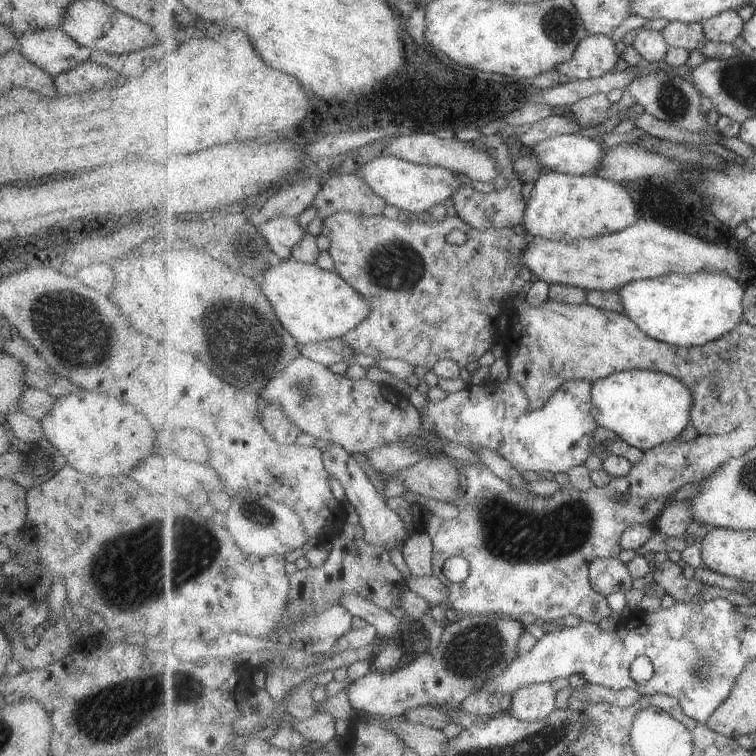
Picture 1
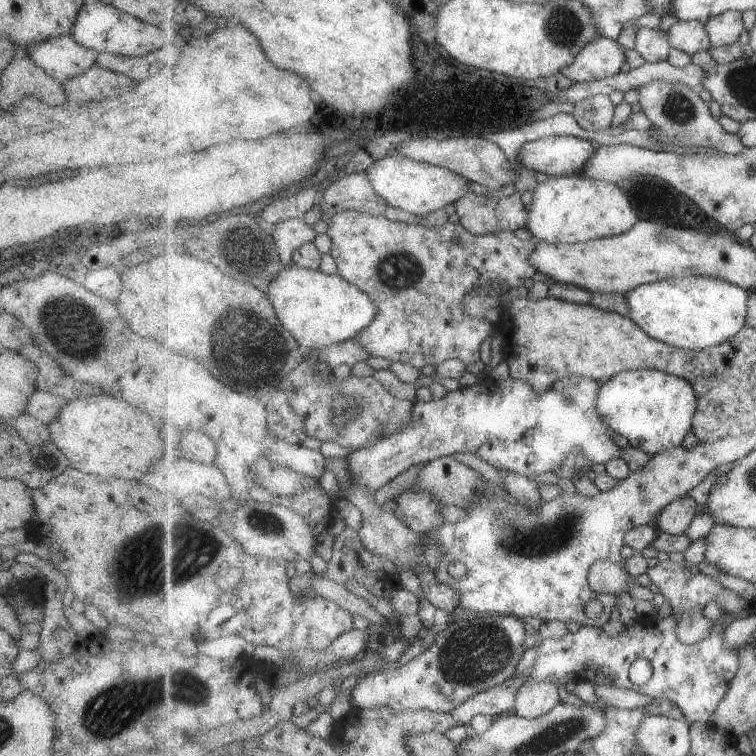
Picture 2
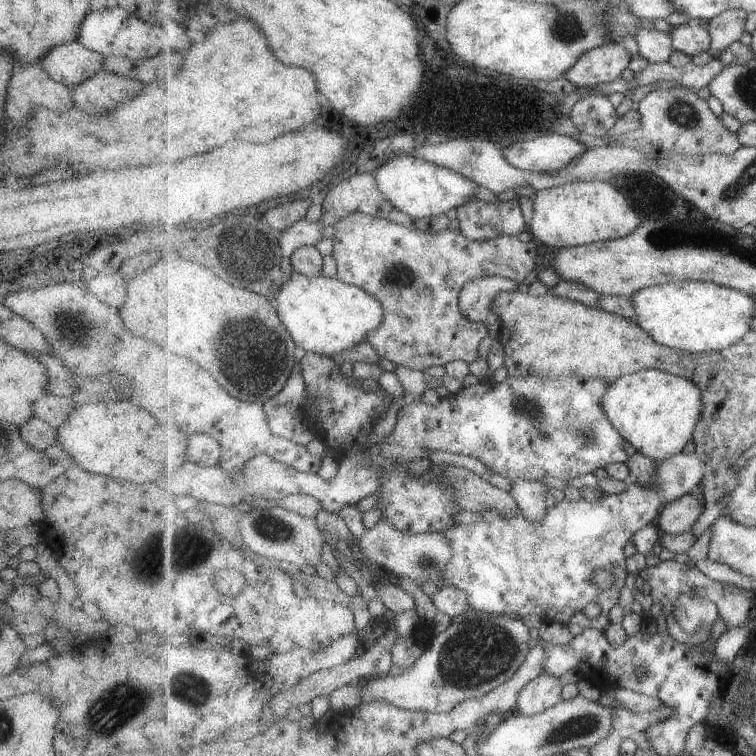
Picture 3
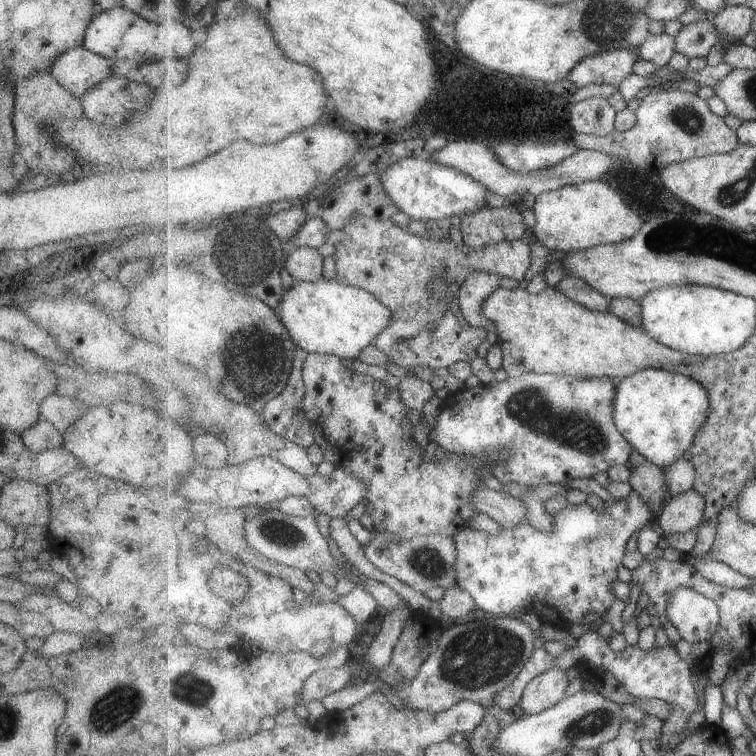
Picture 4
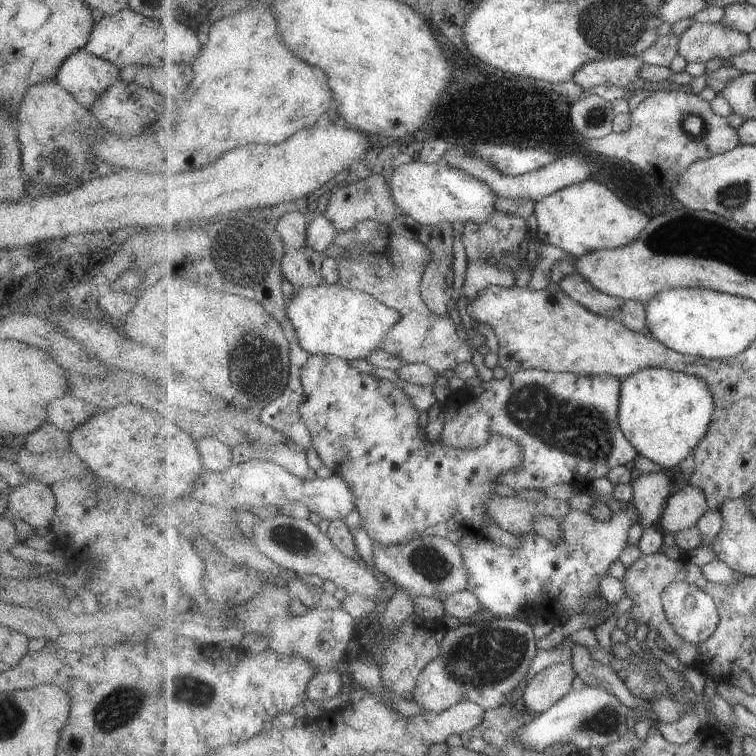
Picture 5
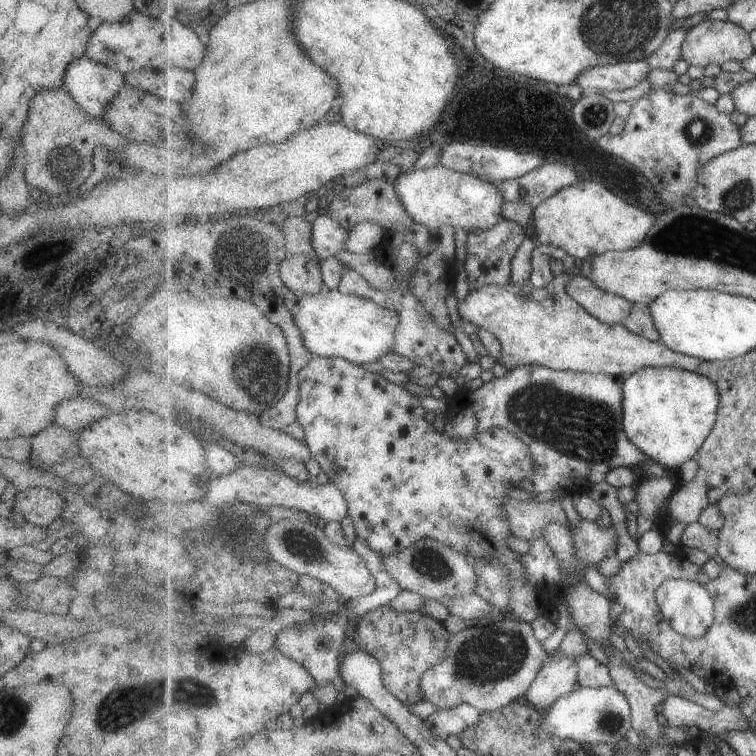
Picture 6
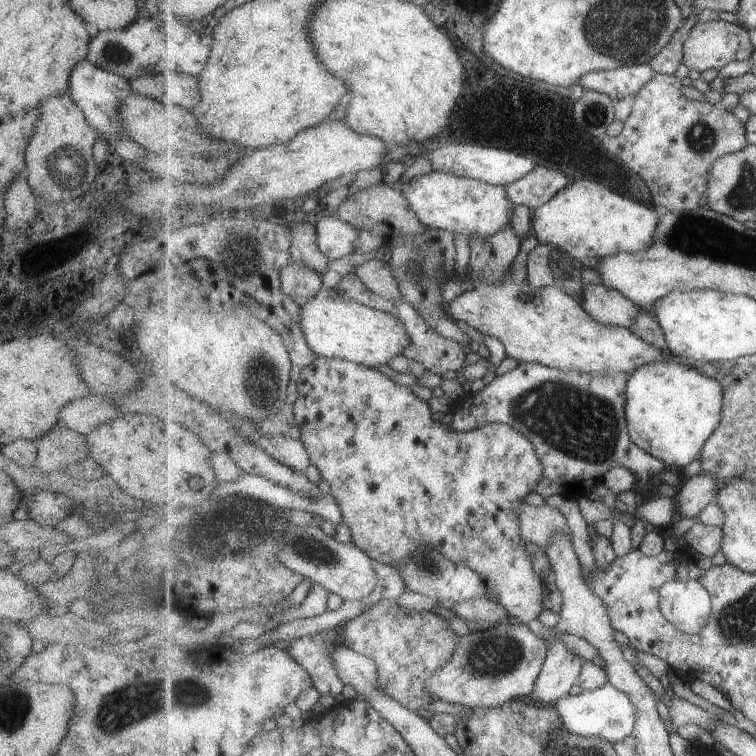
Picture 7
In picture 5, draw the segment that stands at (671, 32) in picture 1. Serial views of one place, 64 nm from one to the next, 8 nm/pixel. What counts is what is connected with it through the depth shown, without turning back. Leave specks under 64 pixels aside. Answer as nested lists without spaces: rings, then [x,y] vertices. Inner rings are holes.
[[[722,21],[694,22],[680,37],[679,52],[688,62],[707,64],[716,57],[733,58],[750,49],[749,36]]]

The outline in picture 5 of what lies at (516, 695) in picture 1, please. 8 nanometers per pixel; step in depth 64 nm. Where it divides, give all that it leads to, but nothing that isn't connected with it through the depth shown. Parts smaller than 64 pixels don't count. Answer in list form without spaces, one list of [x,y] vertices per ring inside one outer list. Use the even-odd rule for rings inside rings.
[[[568,660],[539,672],[526,686],[521,705],[539,715],[557,704],[559,699],[574,690],[573,680],[578,674],[573,664],[572,660]]]

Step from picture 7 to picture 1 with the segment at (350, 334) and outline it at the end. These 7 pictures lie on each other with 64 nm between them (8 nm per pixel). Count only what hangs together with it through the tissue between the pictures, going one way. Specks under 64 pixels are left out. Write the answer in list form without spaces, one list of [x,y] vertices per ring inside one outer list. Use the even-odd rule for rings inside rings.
[[[291,257],[268,268],[261,284],[282,325],[302,345],[341,339],[371,314],[370,302],[348,280],[316,264],[302,263]]]

